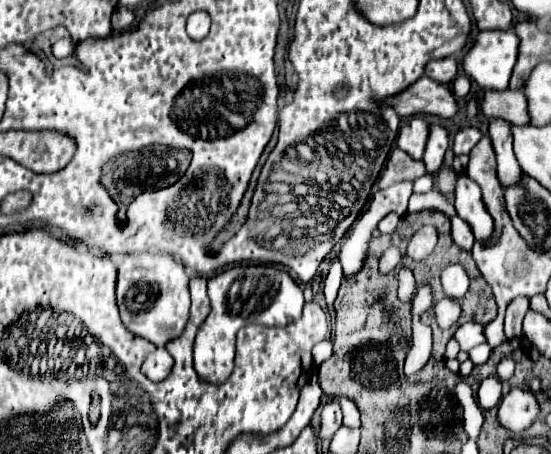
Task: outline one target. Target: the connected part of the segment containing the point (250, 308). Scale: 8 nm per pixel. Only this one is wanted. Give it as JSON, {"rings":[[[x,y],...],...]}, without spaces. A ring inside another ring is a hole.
{"rings":[[[238,265],[218,275],[212,275],[208,279],[208,297],[212,301],[212,311],[198,329],[194,341],[194,369],[202,381],[214,385],[222,385],[226,377],[230,377],[234,371],[236,335],[240,327],[248,323],[260,323],[266,327],[284,327],[296,321],[304,307],[302,287],[284,269],[262,265],[254,265],[252,271],[250,267],[244,271],[244,267]]]}

